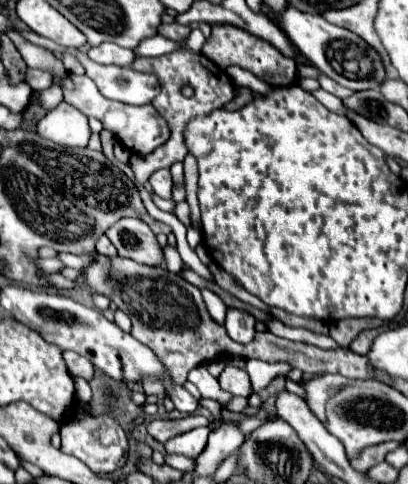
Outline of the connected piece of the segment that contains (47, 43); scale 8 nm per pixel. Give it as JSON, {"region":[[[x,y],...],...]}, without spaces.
{"region":[[[20,31],[20,34],[30,42],[46,47],[51,51],[59,51],[61,53],[72,53],[78,57],[78,61],[84,65],[86,75],[96,83],[96,87],[100,89],[100,93],[112,101],[120,101],[120,103],[128,103],[128,105],[146,105],[150,103],[158,93],[160,93],[160,83],[156,79],[156,75],[150,73],[140,73],[140,71],[132,71],[128,67],[116,67],[116,65],[100,65],[100,63],[92,63],[92,59],[88,59],[88,55],[80,49],[62,47],[49,39],[43,38],[32,31]]]}

